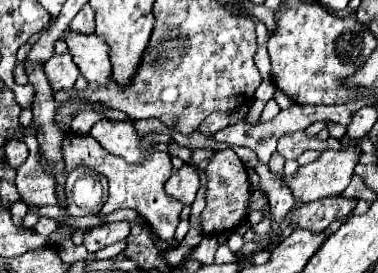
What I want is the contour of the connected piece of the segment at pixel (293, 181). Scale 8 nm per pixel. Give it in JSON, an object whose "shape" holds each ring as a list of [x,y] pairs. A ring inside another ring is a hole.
{"shape":[[[351,140],[351,144],[341,142],[339,150],[327,148],[327,150],[321,152],[321,156],[315,162],[311,162],[307,166],[299,166],[299,170],[293,176],[285,176],[285,184],[291,188],[295,200],[313,202],[313,200],[319,200],[319,198],[341,194],[347,188],[347,184],[351,182],[353,170],[359,164],[359,156],[361,156],[359,142],[361,140]]]}

